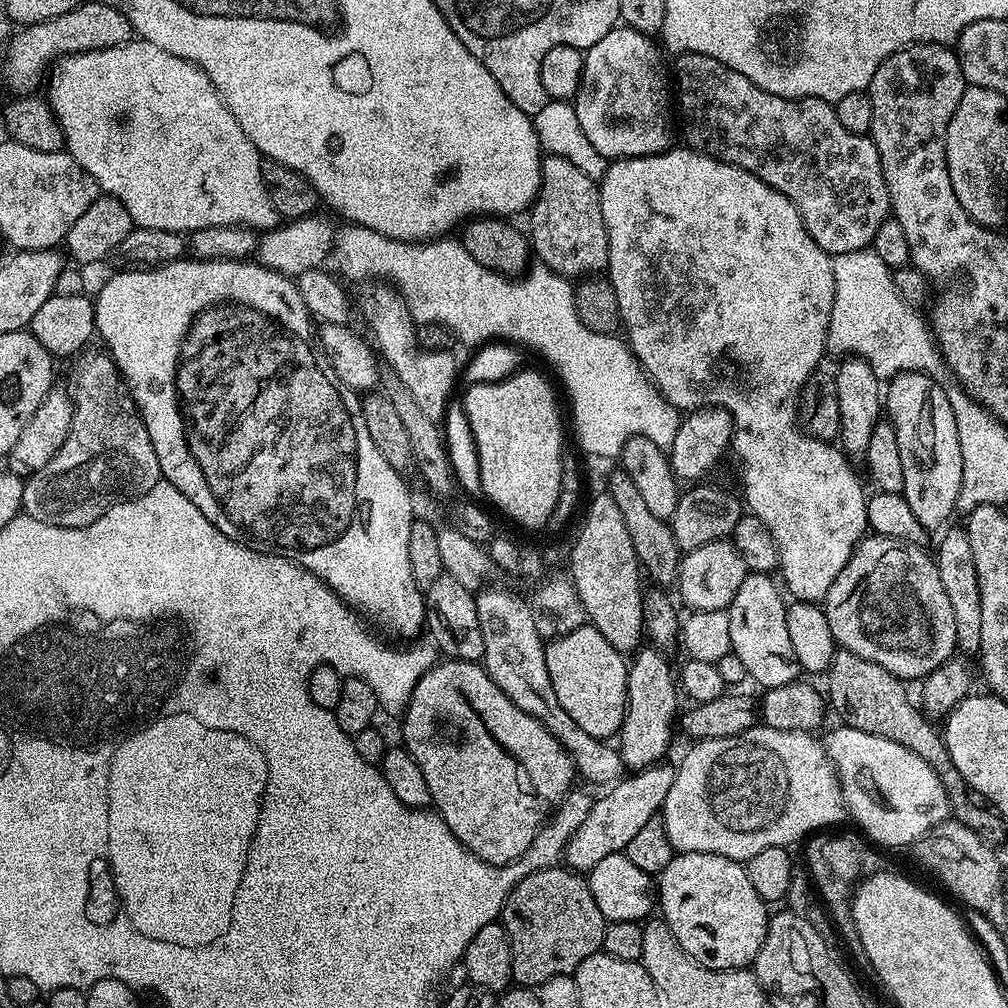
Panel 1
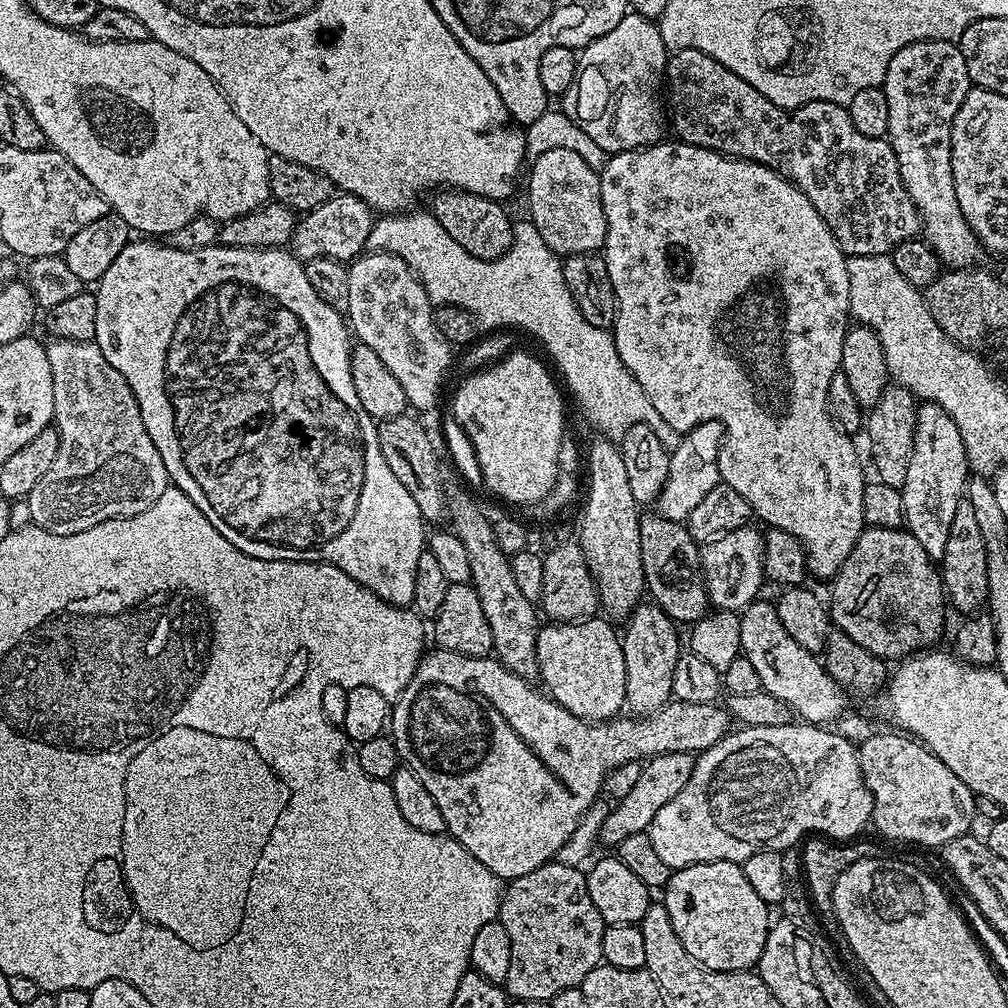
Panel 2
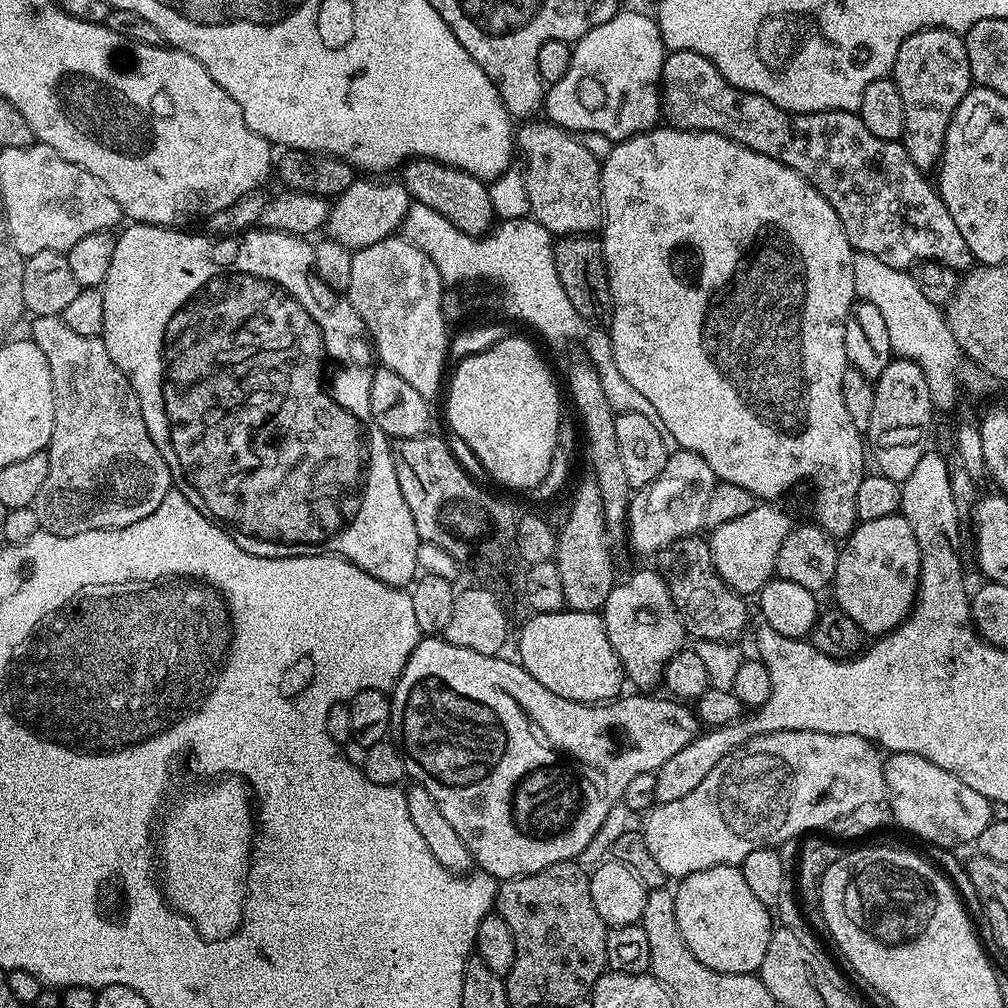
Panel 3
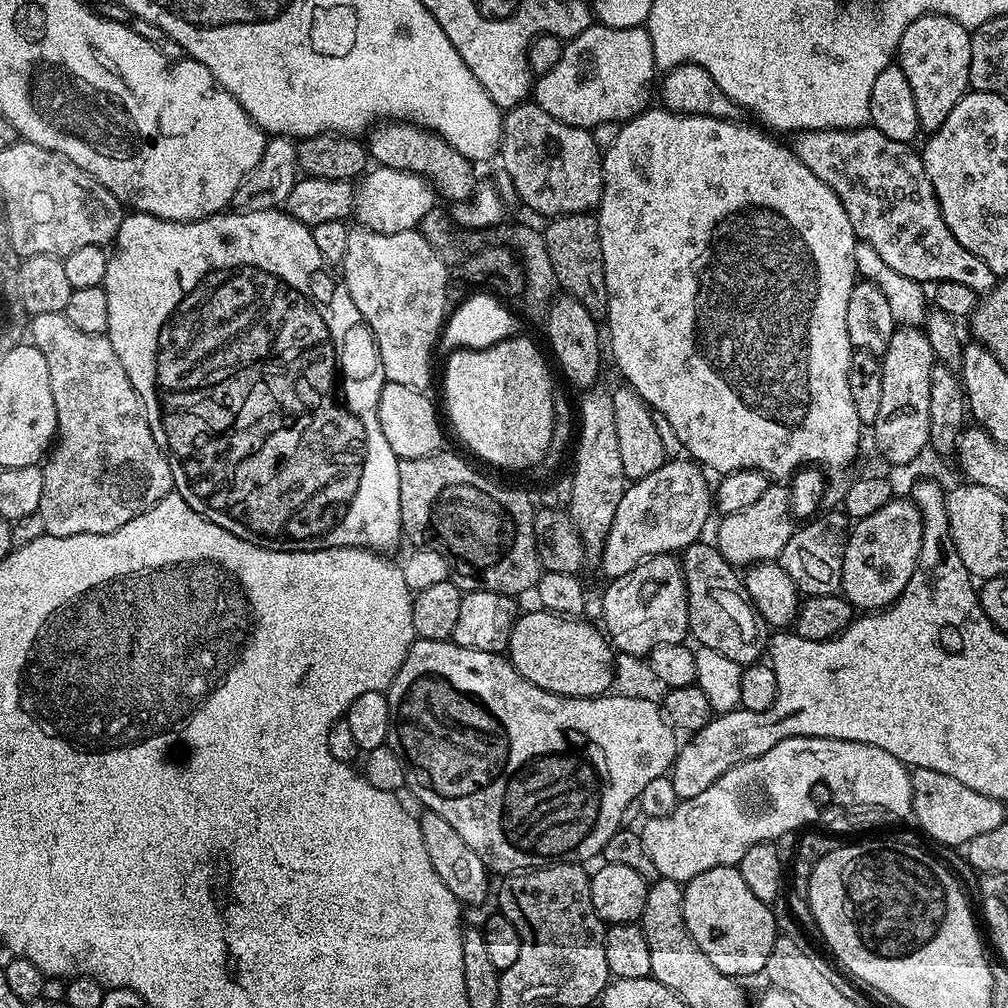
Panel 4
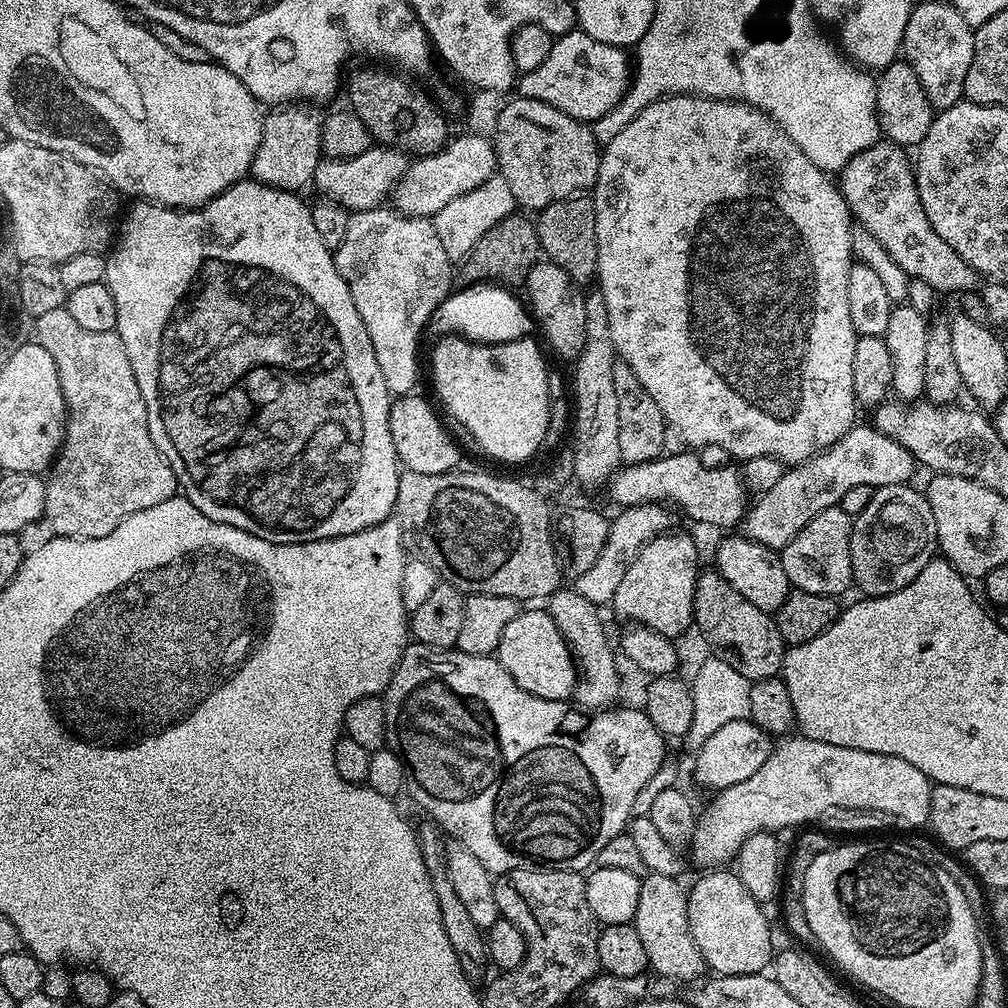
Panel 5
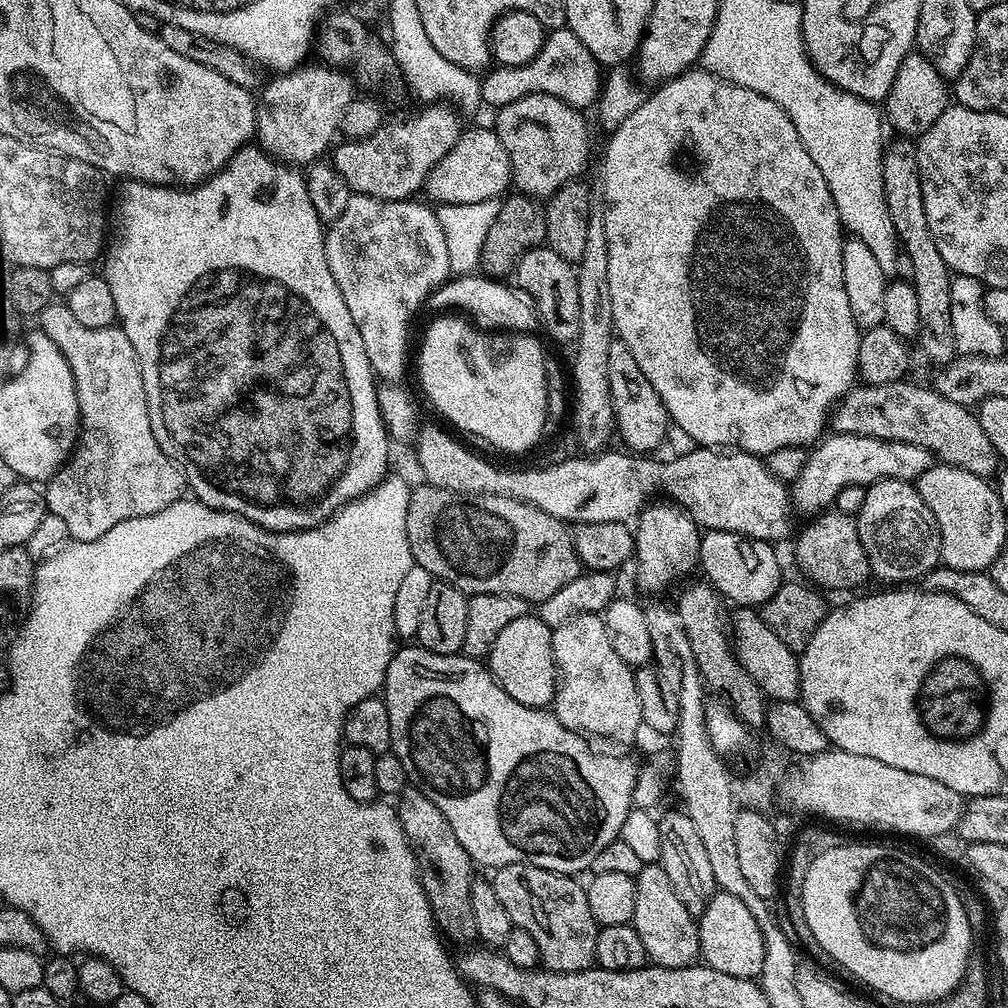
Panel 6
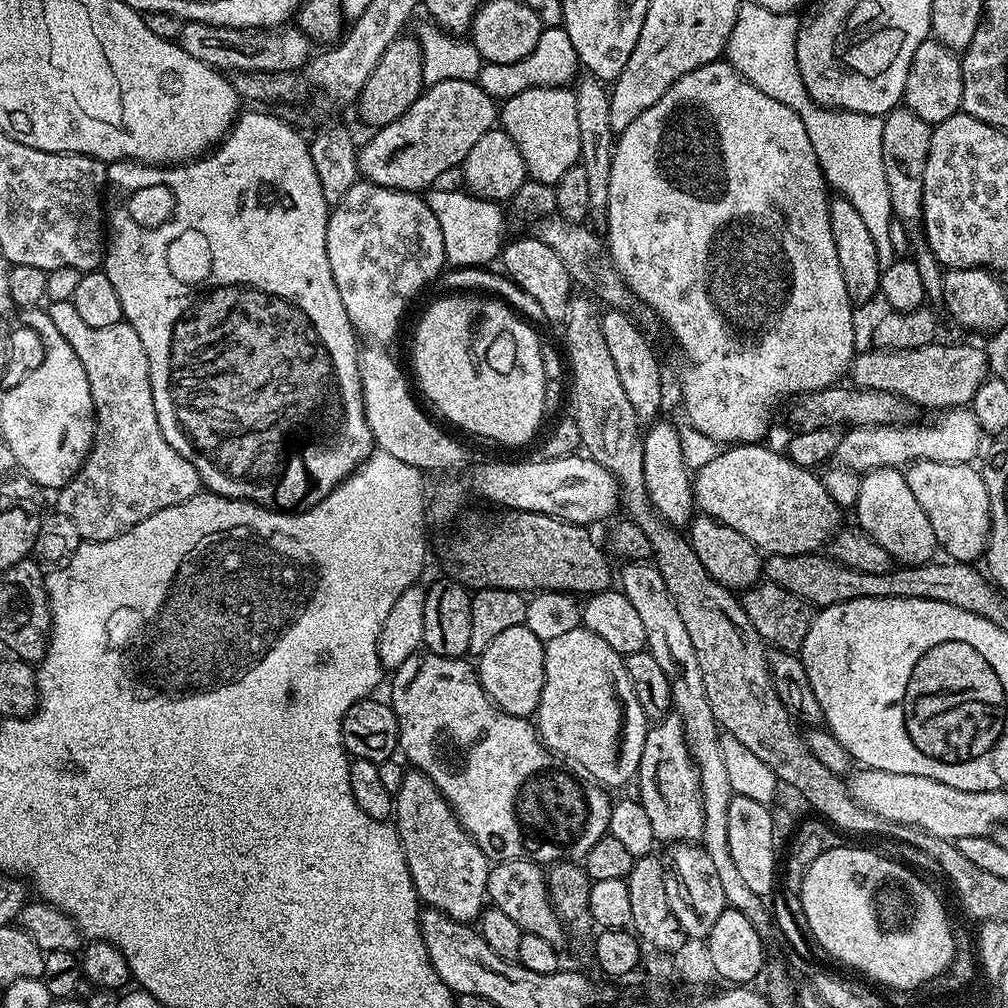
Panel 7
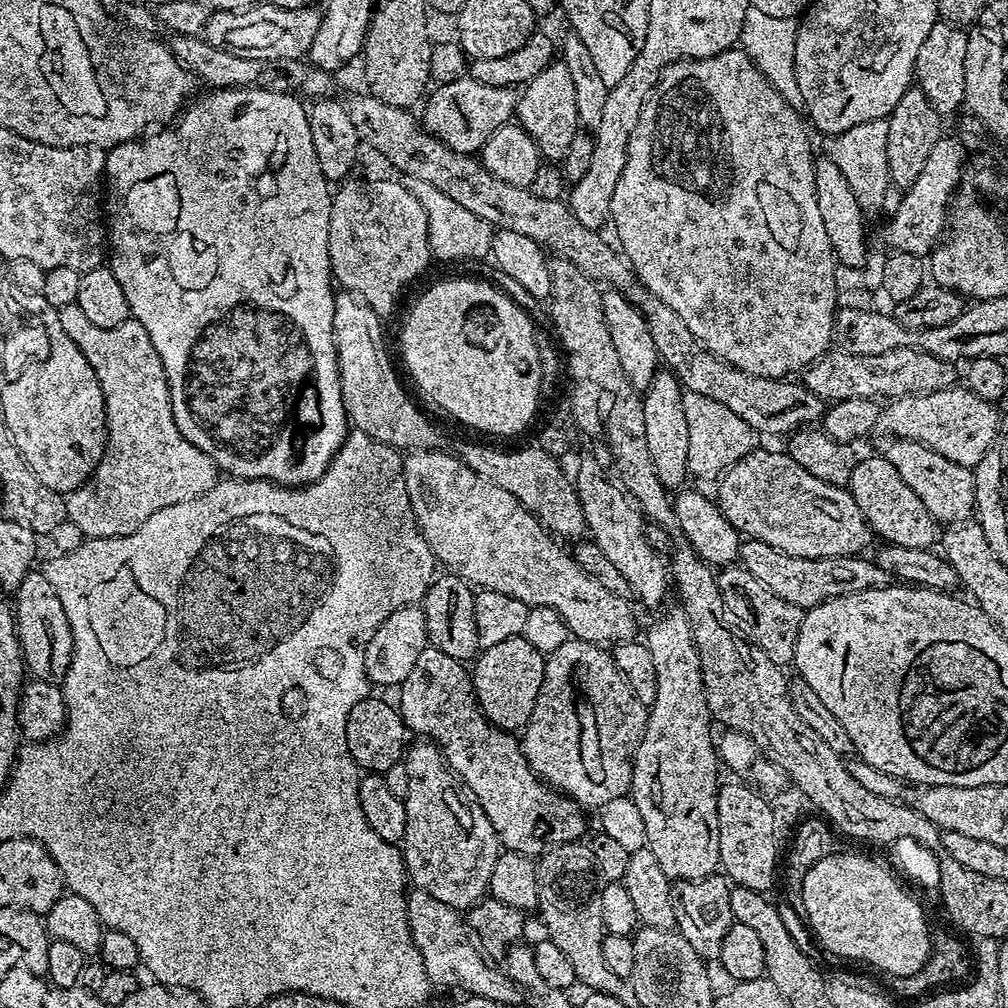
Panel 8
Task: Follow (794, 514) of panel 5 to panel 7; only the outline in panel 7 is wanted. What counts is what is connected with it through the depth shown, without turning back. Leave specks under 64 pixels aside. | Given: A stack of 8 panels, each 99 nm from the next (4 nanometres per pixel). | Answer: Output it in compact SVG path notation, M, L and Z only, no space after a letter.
M971 407L946 408L935 413L929 424L887 424L848 428L838 442L835 459L861 474L879 468L898 468L925 460L935 464L972 464L980 452L982 433Z

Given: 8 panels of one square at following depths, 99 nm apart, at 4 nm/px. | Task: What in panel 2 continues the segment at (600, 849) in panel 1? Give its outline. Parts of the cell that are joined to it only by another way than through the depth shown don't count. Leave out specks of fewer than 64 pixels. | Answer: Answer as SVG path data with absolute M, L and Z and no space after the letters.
M667 752L661 756L653 756L641 767L638 774L638 783L626 798L615 801L614 807L609 811L606 822L602 822L599 843L615 846L622 843L630 834L635 832L647 832L650 825L654 822L654 814L690 782L690 774L694 756L691 752Z

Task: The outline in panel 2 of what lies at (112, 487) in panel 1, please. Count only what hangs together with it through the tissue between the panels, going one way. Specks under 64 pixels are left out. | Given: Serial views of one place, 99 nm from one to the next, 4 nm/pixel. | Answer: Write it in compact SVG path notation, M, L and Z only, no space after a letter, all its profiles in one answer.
M49 339L50 378L54 378L54 427L60 434L58 455L50 470L30 490L26 498L28 516L33 525L50 534L69 536L90 530L119 516L142 514L170 486L168 471L142 422L142 414L126 378L106 362L106 354L93 341Z

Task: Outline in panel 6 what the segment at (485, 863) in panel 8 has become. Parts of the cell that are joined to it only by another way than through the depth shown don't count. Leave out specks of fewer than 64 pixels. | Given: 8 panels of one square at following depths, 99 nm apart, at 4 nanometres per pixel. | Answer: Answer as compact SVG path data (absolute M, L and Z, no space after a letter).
M408 786L398 802L400 804L398 803L396 808L396 819L402 822L402 830L412 847L420 871L420 881L432 907L437 929L456 944L467 945L475 941L477 935L470 894L470 886L474 879L471 858L466 854L466 850L462 850L462 842L454 838L454 830L450 830L450 822L446 822L442 810L438 810L438 806L434 806L434 802L426 798L426 794Z

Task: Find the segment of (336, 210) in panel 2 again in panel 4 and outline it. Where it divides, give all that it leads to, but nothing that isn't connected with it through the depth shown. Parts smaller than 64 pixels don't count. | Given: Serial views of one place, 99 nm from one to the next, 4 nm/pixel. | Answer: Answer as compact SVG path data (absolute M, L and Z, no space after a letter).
M373 167L355 185L354 191L356 194L355 223L378 234L398 234L402 230L419 229L423 219L438 204L436 189L423 176L406 170Z

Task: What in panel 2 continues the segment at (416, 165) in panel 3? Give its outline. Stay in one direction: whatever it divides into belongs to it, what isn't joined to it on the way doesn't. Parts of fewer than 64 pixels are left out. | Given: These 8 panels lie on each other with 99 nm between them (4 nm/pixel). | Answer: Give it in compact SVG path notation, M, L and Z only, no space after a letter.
M455 190L437 191L432 198L431 211L440 220L443 229L475 258L496 260L510 250L514 220L508 217L505 205L501 201Z

